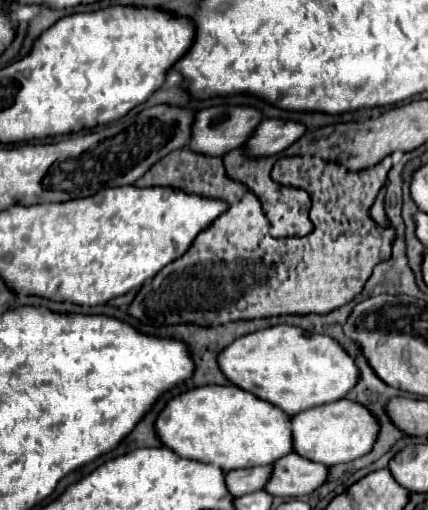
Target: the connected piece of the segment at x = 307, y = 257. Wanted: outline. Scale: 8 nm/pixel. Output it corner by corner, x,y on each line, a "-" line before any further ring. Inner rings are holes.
180,149
178,153
170,153
170,157
166,157
166,161
158,161
158,165
154,165
154,169
150,169
150,173
146,173
146,177
142,177
142,181
136,181
134,185
136,187
164,187
164,185
170,185
170,187
178,187
178,189
186,189
188,193
204,193
206,197
218,197
218,199
224,199
230,203
230,209
218,217
218,221
214,221
214,225
206,231
202,231
196,239
194,239
194,245
180,257
176,259
174,263
166,265
150,283
146,283
134,297
134,301
130,303
128,307
128,313
138,319
140,323
148,325
148,323
154,323
154,325
174,325
174,323
198,323
198,325
222,325
222,323
230,323
230,321
238,321
238,319
256,319
256,317
272,317
272,315
284,315
284,313
298,313
298,315
304,315
304,313
330,313
346,303
350,303
356,295
360,295
360,291
364,289
364,283
368,281
368,277
372,275
372,269
376,263
380,261
386,261
390,255
392,255
392,245
394,245
394,239
396,239
396,231
392,227
384,229
380,227
372,217
370,217
370,207
374,205
380,189
384,187
386,183
386,177
388,177
388,171
392,169
392,157
384,157
378,165
374,167
368,167
368,169
362,169
362,171
348,171
344,165
340,163
330,163
330,161
324,161
320,157
280,157
274,167
272,167
272,179
282,183
282,185
290,185
290,187
298,187
298,189
304,189
308,191
310,199
312,199
312,209
310,209
310,221
314,225
312,233
304,235
304,237
282,237
282,239
276,239
270,235
270,221
266,219
264,211
262,211
262,205
260,205
260,199
250,191
246,189
244,183
240,181
232,181
222,165
222,159
220,157
210,157
210,155
202,155
202,153
194,153
190,149

